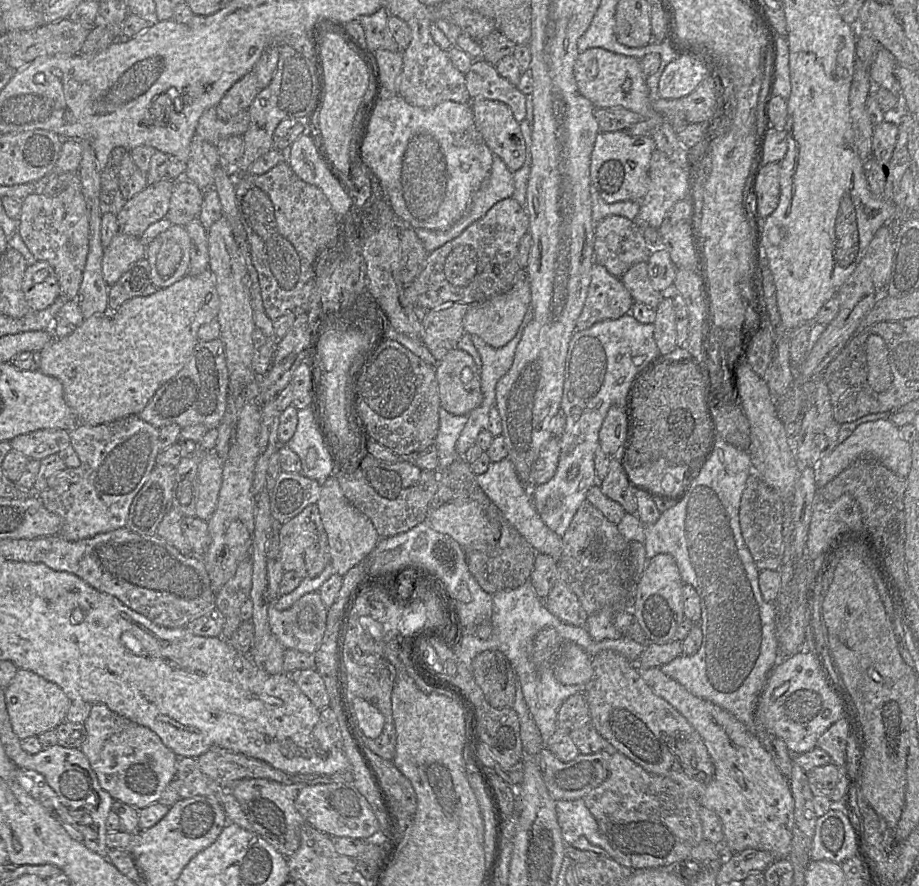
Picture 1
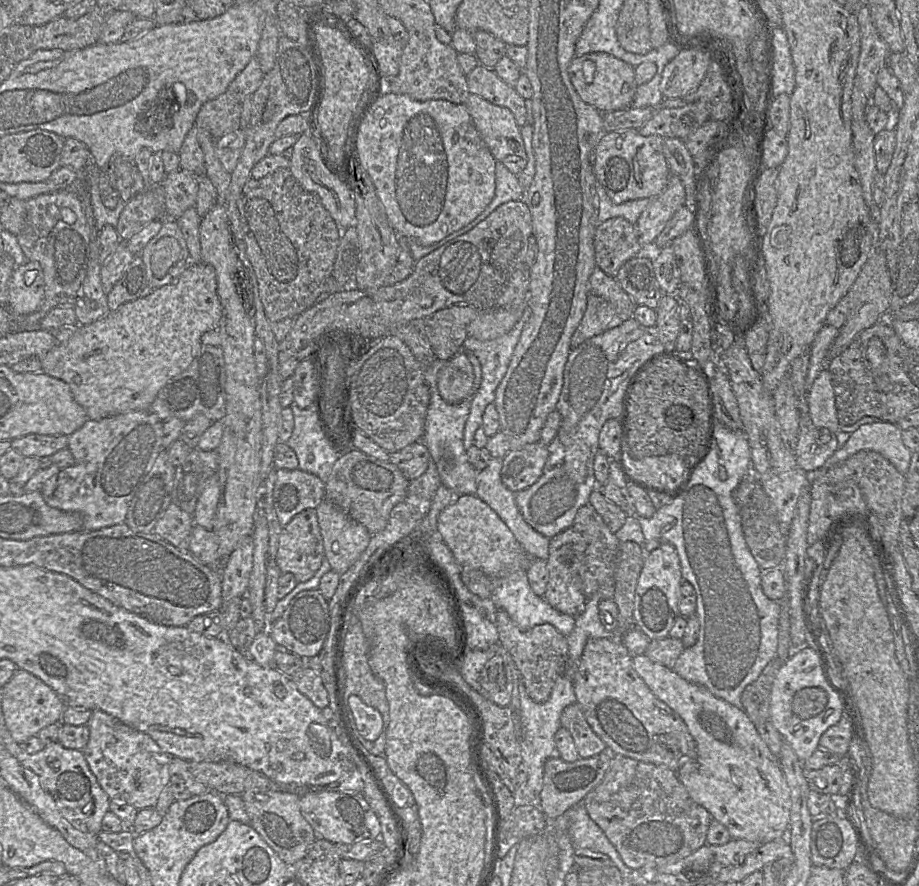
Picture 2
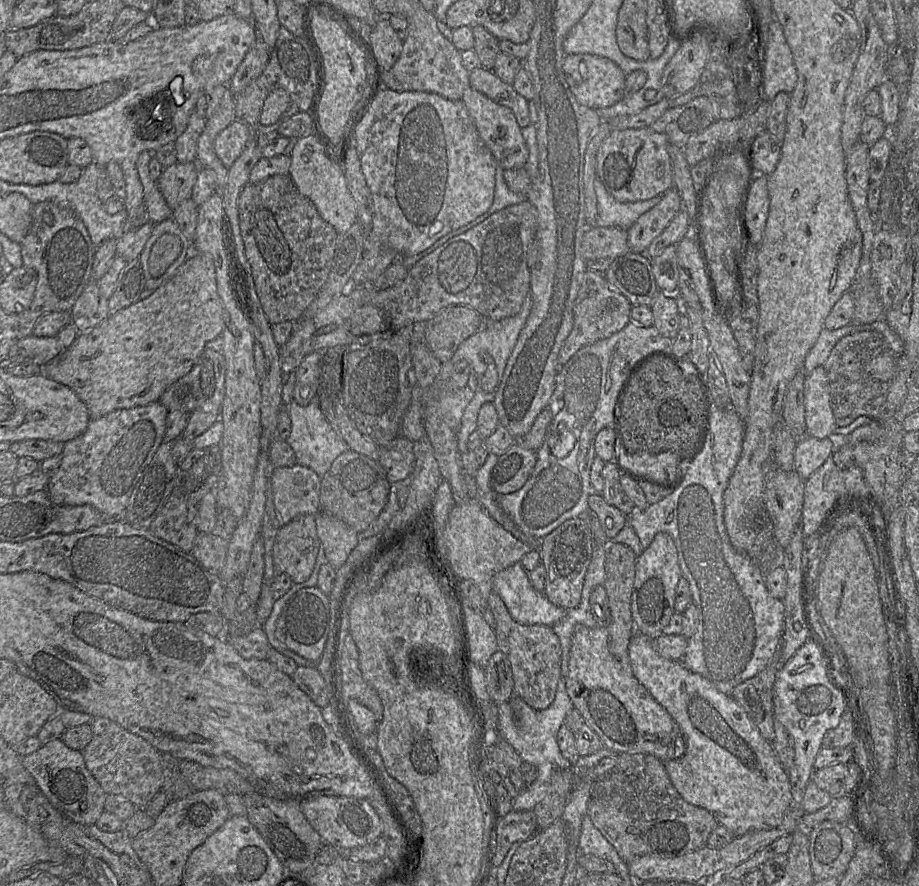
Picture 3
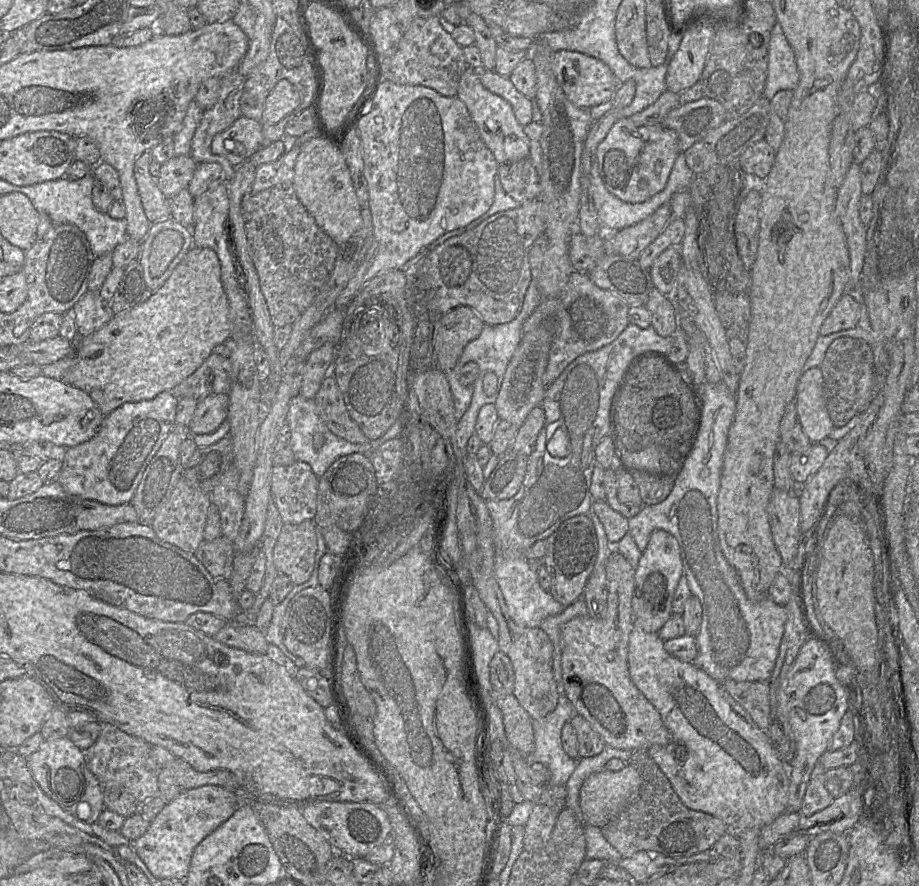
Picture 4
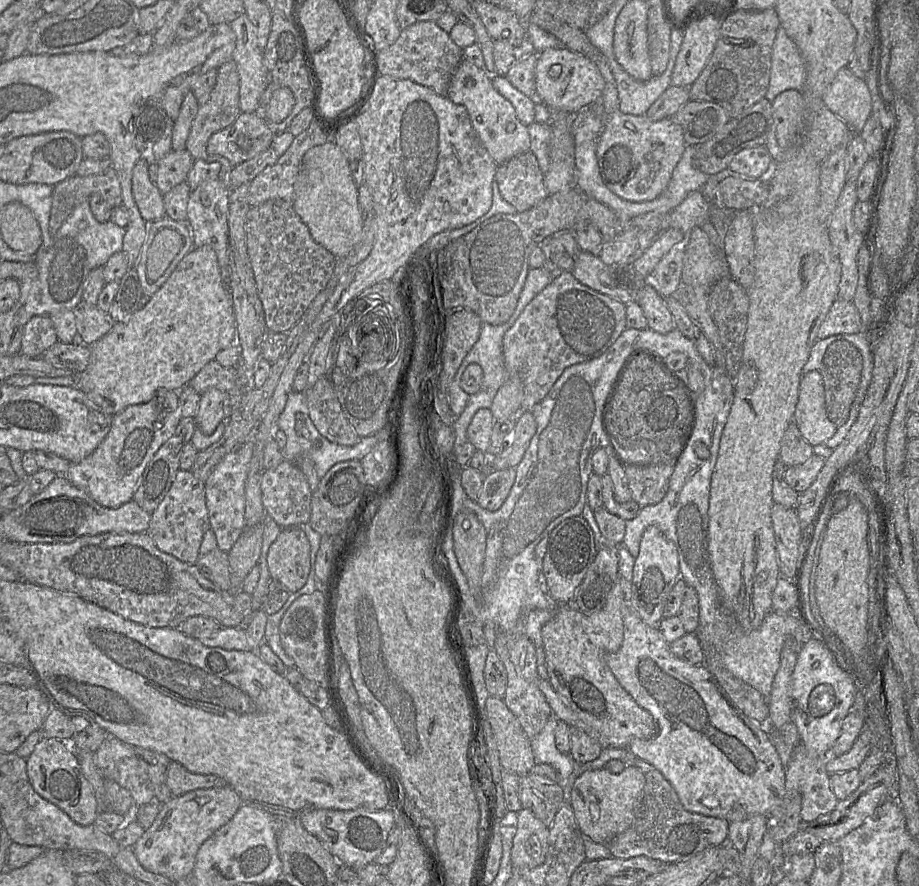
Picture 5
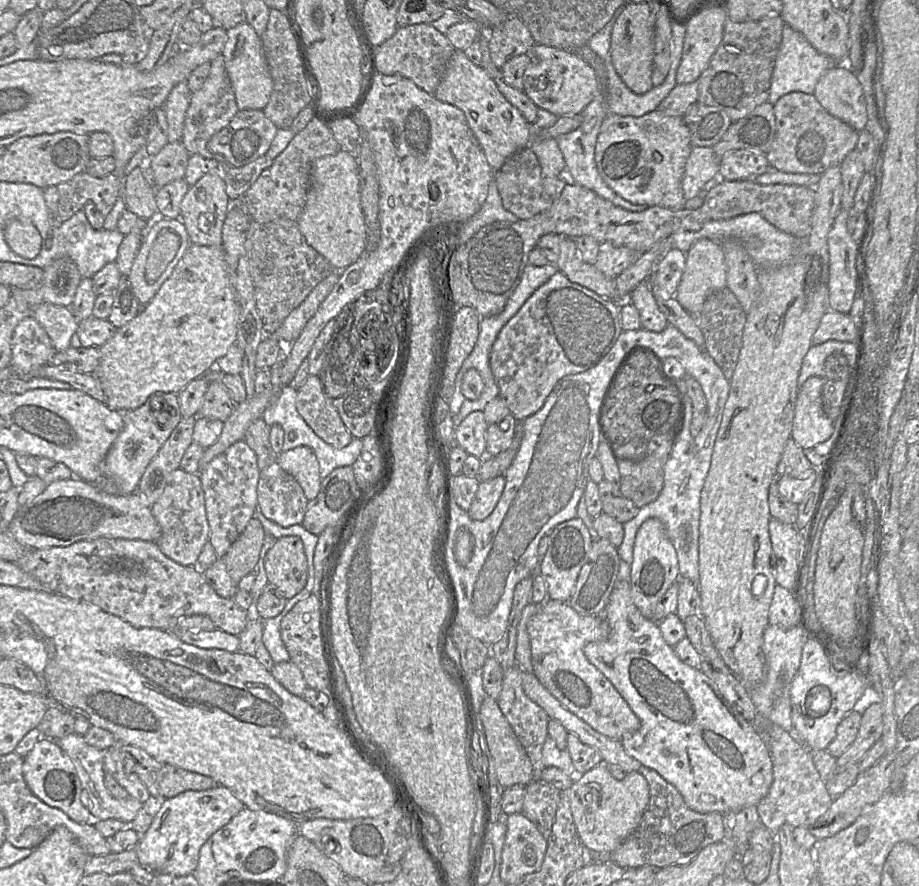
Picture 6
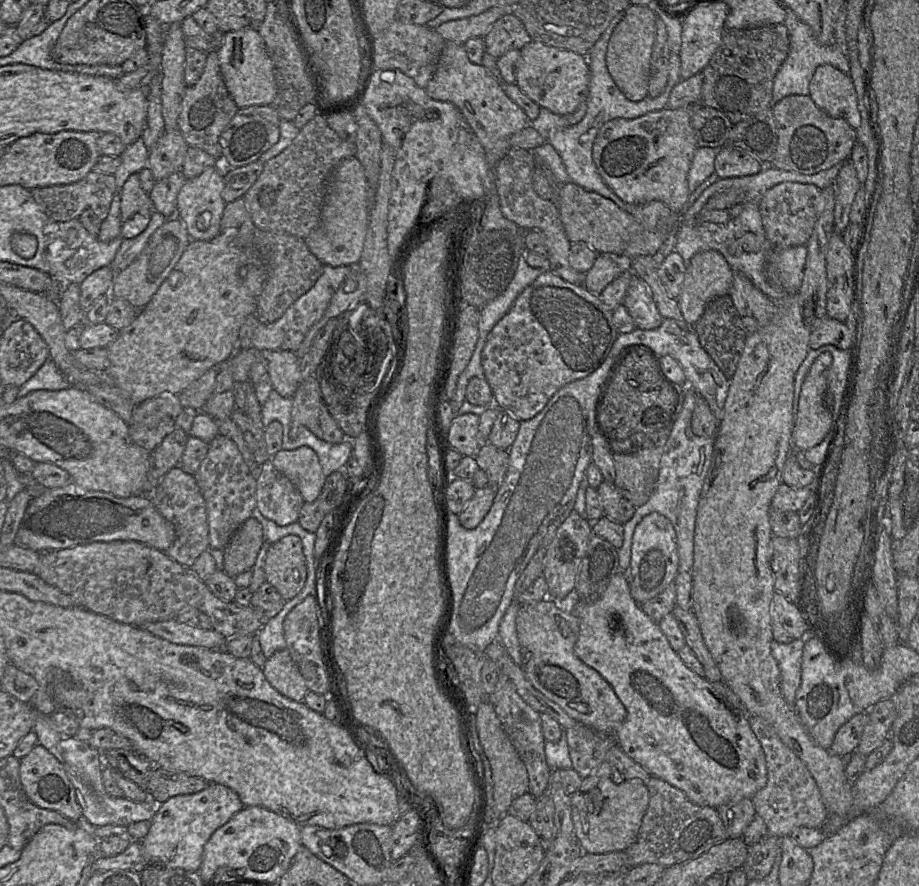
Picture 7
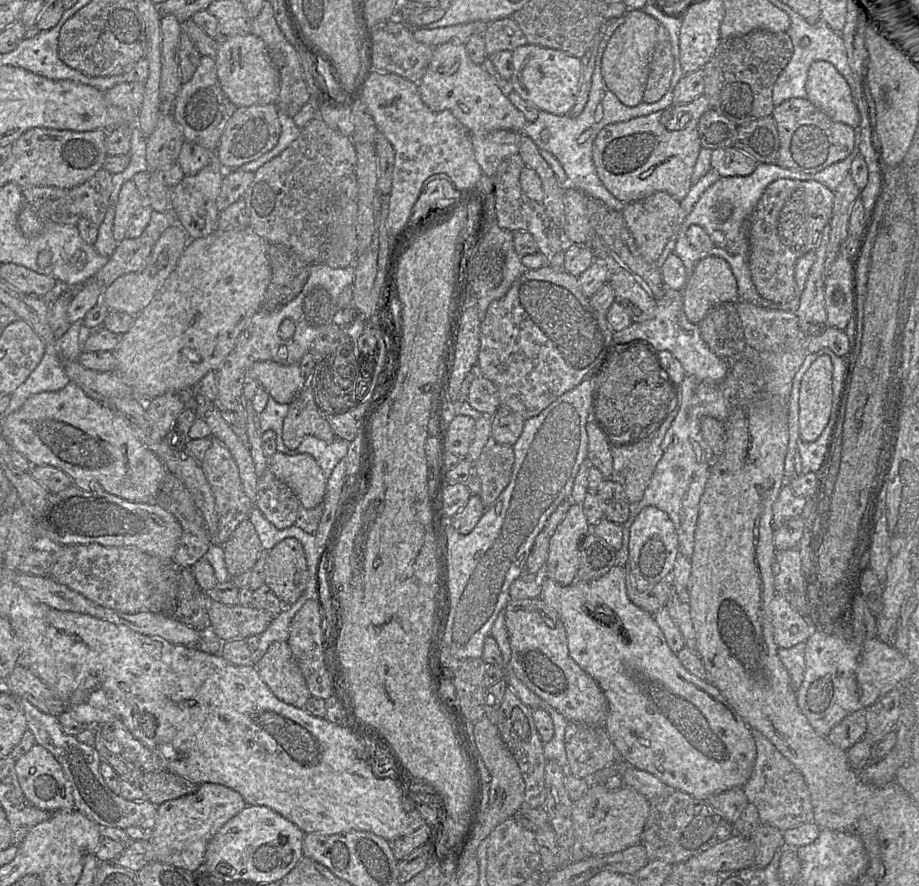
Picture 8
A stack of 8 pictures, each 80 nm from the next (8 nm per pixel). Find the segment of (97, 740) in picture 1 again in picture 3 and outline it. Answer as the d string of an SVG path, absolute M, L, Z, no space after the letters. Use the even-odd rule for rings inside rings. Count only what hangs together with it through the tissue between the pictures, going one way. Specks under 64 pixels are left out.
M95 717L89 722L92 739L81 751L89 772L105 794L113 794L143 809L161 790L163 772L161 754L142 737L128 732L108 718Z

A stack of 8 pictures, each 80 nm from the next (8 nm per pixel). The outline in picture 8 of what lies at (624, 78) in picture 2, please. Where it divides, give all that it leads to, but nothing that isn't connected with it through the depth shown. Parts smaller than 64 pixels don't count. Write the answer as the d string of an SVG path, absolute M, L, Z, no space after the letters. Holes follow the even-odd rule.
M527 43L517 47L513 54L513 74L510 78L512 90L540 111L557 116L570 113L576 104L582 73L581 59L567 52Z

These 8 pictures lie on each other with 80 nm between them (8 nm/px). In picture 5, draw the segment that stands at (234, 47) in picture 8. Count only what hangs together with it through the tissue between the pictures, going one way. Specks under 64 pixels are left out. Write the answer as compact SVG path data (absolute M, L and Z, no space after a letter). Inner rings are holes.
M244 13L230 25L236 36L232 60L237 64L240 78L240 110L254 113L270 82L270 74L264 65L263 50L257 45L255 29L248 16Z

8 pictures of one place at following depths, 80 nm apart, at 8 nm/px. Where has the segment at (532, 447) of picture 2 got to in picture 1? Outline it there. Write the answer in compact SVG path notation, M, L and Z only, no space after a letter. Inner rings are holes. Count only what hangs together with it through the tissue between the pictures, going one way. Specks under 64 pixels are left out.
M551 438L541 447L537 459L530 467L527 483L524 483L528 487L544 484L554 476L560 455L559 439Z

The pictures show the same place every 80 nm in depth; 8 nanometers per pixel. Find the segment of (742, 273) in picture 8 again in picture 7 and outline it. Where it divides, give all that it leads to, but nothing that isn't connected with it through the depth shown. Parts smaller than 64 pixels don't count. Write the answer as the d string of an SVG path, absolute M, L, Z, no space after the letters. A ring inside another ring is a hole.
M837 164L813 175L799 174L765 165L755 175L718 179L703 191L687 211L681 213L682 218L676 236L675 251L682 257L685 264L698 252L718 251L724 256L733 272L743 273L756 288L775 303L784 296L798 293L804 277L804 266L808 253L807 247L775 248L766 237L759 212L759 203L767 190L783 182L812 184L821 190L831 187L835 184L842 164ZM729 189L739 189L745 193L746 204L741 213L726 223L698 222L697 214L702 210L707 201L713 195Z

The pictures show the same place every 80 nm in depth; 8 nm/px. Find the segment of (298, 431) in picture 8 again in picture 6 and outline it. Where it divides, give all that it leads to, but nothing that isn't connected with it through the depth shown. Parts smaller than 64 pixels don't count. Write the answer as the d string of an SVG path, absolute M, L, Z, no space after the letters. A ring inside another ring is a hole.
M309 375L306 383L297 391L296 408L305 422L324 442L335 448L344 448L351 443L353 436L342 421L332 400L325 394L320 378Z

